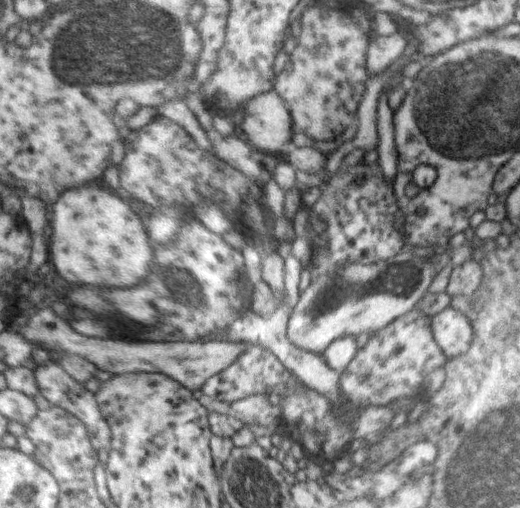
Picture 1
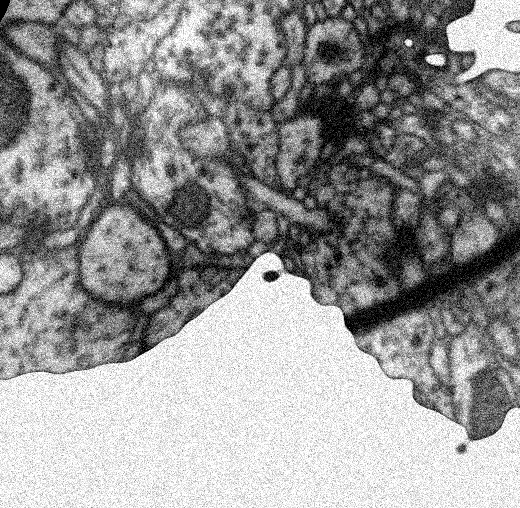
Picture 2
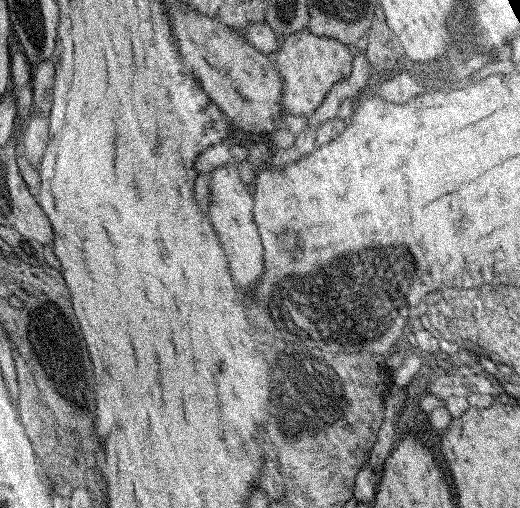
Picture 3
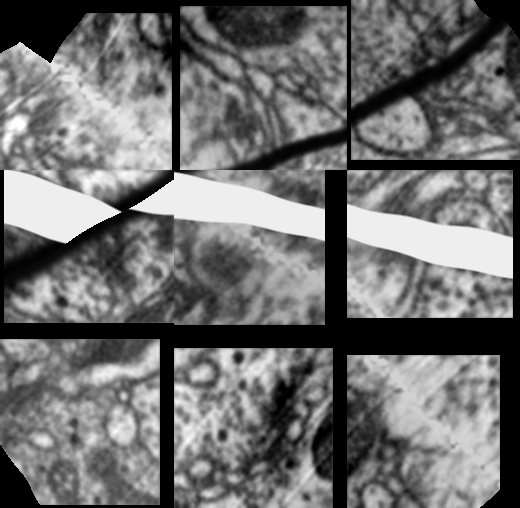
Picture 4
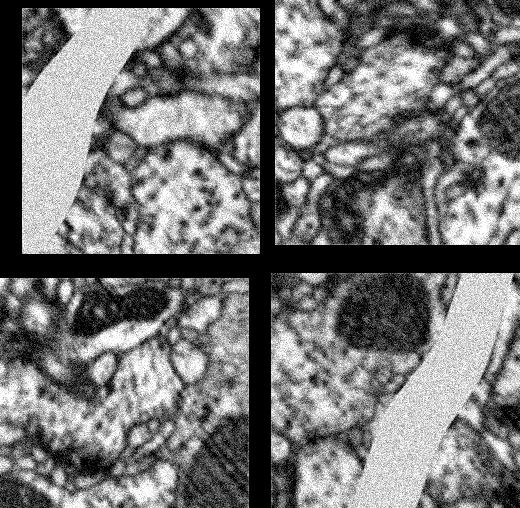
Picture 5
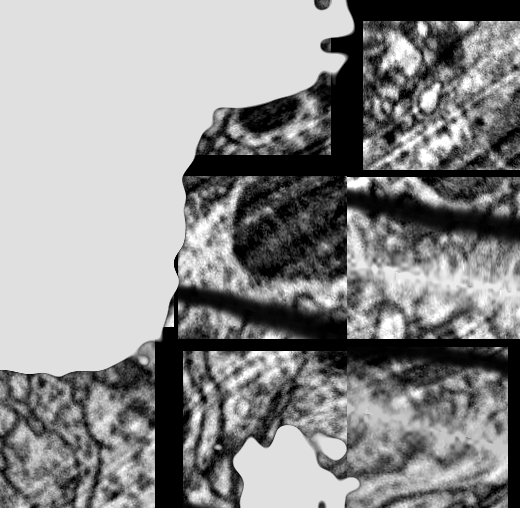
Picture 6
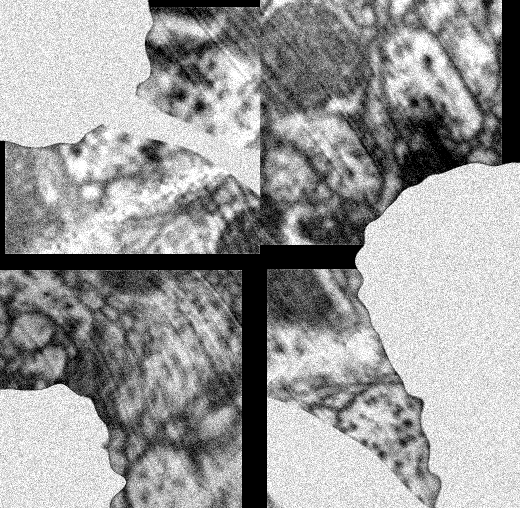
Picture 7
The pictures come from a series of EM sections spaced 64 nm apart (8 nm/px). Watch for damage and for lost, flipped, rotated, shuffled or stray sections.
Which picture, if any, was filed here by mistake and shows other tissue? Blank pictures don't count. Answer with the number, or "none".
3

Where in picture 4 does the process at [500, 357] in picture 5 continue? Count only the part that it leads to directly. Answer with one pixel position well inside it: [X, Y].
[150, 25]

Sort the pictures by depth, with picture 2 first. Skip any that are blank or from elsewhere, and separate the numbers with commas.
2, 6, 1, 5, 4, 7

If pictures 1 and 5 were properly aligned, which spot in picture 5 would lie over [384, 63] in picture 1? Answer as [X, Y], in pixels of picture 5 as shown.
[461, 81]

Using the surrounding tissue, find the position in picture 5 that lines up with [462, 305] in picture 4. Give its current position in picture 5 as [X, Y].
[197, 197]

